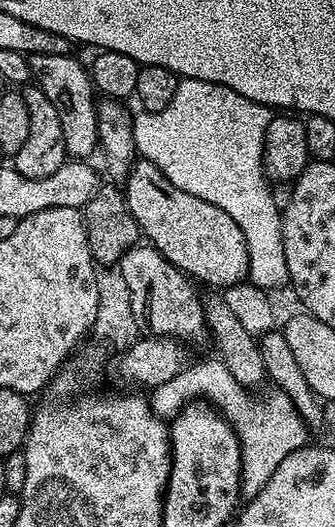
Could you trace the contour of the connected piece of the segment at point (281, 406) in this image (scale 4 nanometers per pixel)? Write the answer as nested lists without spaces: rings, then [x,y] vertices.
[[[220,358],[194,364],[188,365],[179,371],[176,377],[152,389],[149,396],[151,410],[160,419],[171,420],[178,416],[186,404],[196,398],[205,399],[218,408],[238,434],[239,444],[242,446],[240,495],[244,499],[251,499],[264,488],[264,484],[276,472],[277,466],[289,454],[308,443],[309,428],[285,393],[275,392],[269,402],[258,407],[251,399],[246,398],[245,388],[235,380]]]

